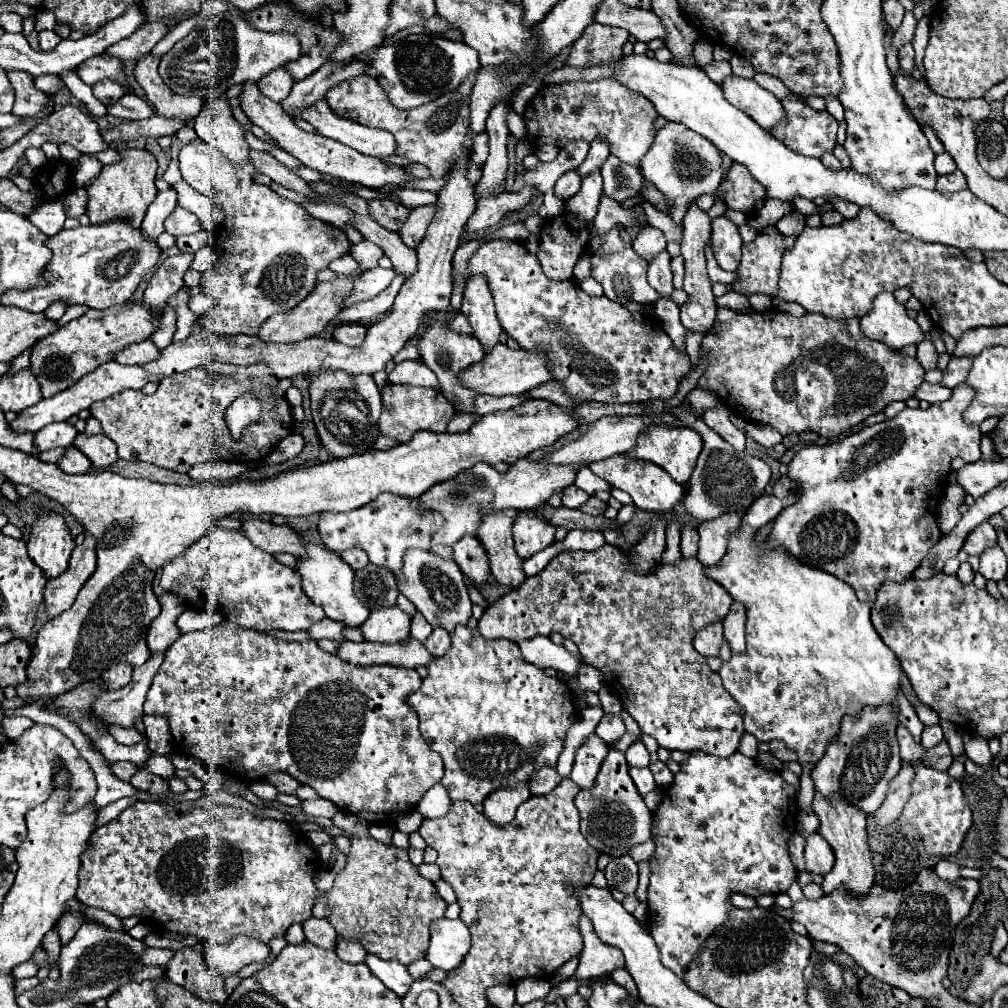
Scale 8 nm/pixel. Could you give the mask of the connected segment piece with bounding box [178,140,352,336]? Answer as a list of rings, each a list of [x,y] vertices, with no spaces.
[[[202,140],[186,144],[180,150],[178,160],[180,160],[182,178],[192,188],[208,196],[226,216],[216,244],[228,244],[228,248],[220,250],[218,264],[202,278],[204,292],[216,300],[216,306],[206,314],[206,320],[204,320],[206,330],[216,334],[254,336],[268,316],[278,312],[288,312],[290,308],[300,304],[318,284],[316,274],[328,268],[328,264],[334,258],[342,258],[350,254],[352,244],[342,228],[336,228],[332,224],[312,218],[308,212],[304,212],[300,204],[278,196],[268,186],[260,186],[252,182],[252,174],[256,174],[252,164],[244,164],[244,168],[232,168],[232,164],[224,160],[224,156],[220,156],[214,148],[208,148]]]

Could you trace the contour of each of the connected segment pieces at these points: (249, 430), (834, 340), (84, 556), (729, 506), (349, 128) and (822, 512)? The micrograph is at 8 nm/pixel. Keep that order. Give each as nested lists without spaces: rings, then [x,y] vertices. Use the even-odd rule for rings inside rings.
[[[212,362],[204,368],[192,368],[188,372],[160,380],[158,392],[152,396],[140,390],[120,392],[100,404],[92,404],[90,412],[96,420],[100,420],[104,434],[114,440],[118,458],[122,460],[142,460],[182,474],[200,462],[224,460],[250,464],[266,458],[270,452],[276,450],[282,438],[294,432],[290,404],[286,402],[286,398],[276,400],[272,394],[272,390],[276,388],[276,380],[278,378],[264,362],[238,368],[222,362]],[[210,372],[230,376],[228,384],[224,384],[224,378],[212,378]],[[248,390],[256,394],[256,398],[266,404],[266,408],[260,420],[246,426],[242,436],[234,440],[226,426],[224,412],[238,396],[246,394]]]
[[[718,308],[716,312],[716,320],[714,320],[714,330],[710,328],[702,340],[702,346],[700,346],[700,356],[706,356],[708,358],[708,366],[704,370],[704,374],[700,376],[698,380],[698,386],[702,390],[712,390],[720,396],[720,402],[722,406],[726,406],[730,412],[736,412],[740,414],[744,420],[752,420],[756,424],[768,424],[772,428],[776,428],[782,436],[788,436],[788,434],[800,434],[800,432],[806,432],[806,430],[812,430],[824,438],[838,438],[840,434],[844,432],[850,432],[854,426],[862,424],[868,416],[872,414],[878,414],[882,412],[890,402],[894,400],[908,400],[914,396],[916,388],[924,382],[924,368],[918,364],[916,358],[910,358],[910,356],[902,356],[898,354],[896,350],[888,348],[886,344],[880,344],[878,340],[870,340],[868,336],[864,336],[864,332],[860,330],[858,326],[858,318],[848,318],[848,320],[832,320],[832,318],[826,318],[826,316],[820,316],[820,314],[804,314],[802,318],[794,318],[790,314],[784,314],[784,312],[776,312],[776,310],[770,310],[770,312],[752,312],[752,314],[742,314],[742,312],[734,312],[730,308]]]
[[[84,532],[84,542],[74,548],[70,566],[64,572],[64,576],[48,582],[44,588],[42,596],[48,620],[60,616],[74,604],[80,588],[94,574],[94,570],[96,570],[96,540],[92,534]]]
[[[682,412],[678,418],[692,430],[696,430],[704,440],[704,448],[698,456],[698,464],[692,472],[686,488],[688,492],[684,496],[684,506],[688,514],[692,514],[696,520],[714,520],[724,512],[750,508],[754,498],[758,498],[770,482],[770,466],[760,458],[748,456],[746,452],[736,452],[726,440],[716,436],[716,432],[712,432],[696,414]]]
[[[326,100],[312,104],[310,108],[302,110],[298,116],[310,122],[322,136],[334,138],[362,154],[368,154],[374,158],[388,158],[396,152],[396,140],[390,132],[368,128],[352,120],[340,118],[328,108]]]
[[[958,384],[952,388],[952,396],[946,402],[932,404],[928,410],[906,408],[892,420],[866,426],[844,440],[798,448],[796,456],[788,464],[788,476],[798,482],[800,498],[796,504],[780,512],[768,542],[772,546],[784,546],[806,566],[844,580],[854,588],[860,602],[872,604],[876,600],[876,592],[888,580],[906,580],[942,536],[936,522],[936,510],[950,472],[950,462],[956,456],[966,463],[978,462],[982,458],[982,432],[978,426],[966,424],[964,420],[964,410],[974,396],[976,390],[972,386]]]

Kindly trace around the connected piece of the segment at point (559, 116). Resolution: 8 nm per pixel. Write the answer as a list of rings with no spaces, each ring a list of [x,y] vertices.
[[[602,78],[602,80],[596,80],[596,82],[550,84],[550,86],[544,86],[526,106],[526,112],[524,112],[526,140],[530,142],[532,148],[540,148],[544,144],[554,144],[558,148],[564,148],[568,142],[574,142],[574,140],[580,140],[580,138],[586,140],[586,142],[592,142],[596,136],[604,136],[608,140],[610,152],[614,156],[618,156],[622,162],[638,168],[642,156],[648,152],[648,148],[654,142],[654,136],[656,136],[654,120],[656,120],[656,116],[658,116],[658,112],[652,106],[650,100],[646,100],[644,96],[624,88],[614,78]]]

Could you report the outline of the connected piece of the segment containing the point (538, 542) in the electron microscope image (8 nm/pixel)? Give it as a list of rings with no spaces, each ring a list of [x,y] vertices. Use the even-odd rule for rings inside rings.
[[[520,514],[512,528],[516,554],[522,560],[526,560],[532,554],[544,550],[554,542],[554,532],[556,532],[556,526],[548,524],[544,518],[532,516],[532,514]]]

